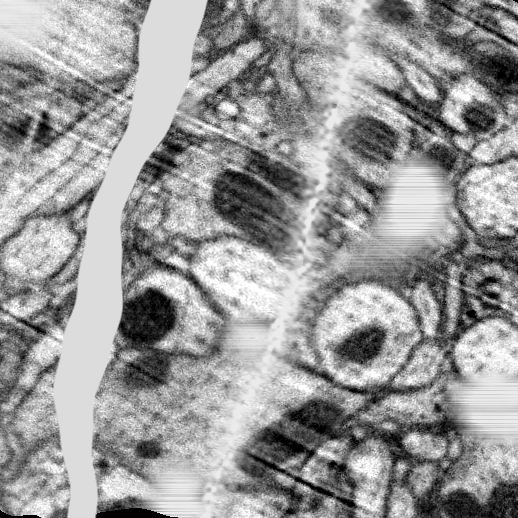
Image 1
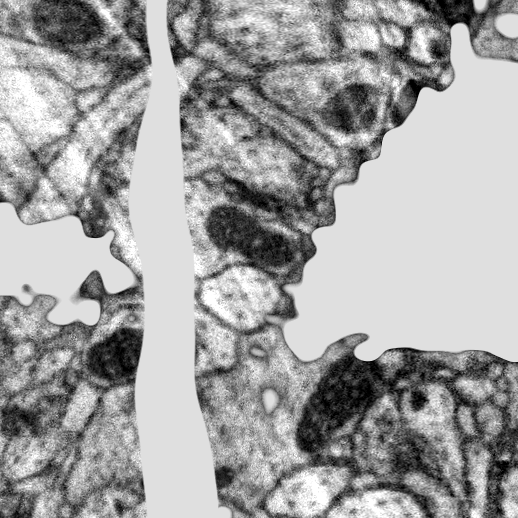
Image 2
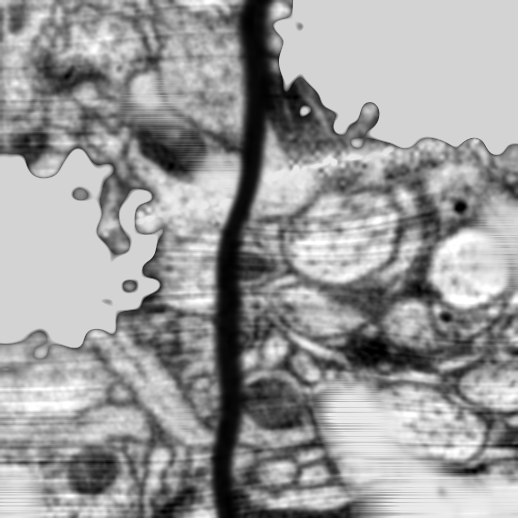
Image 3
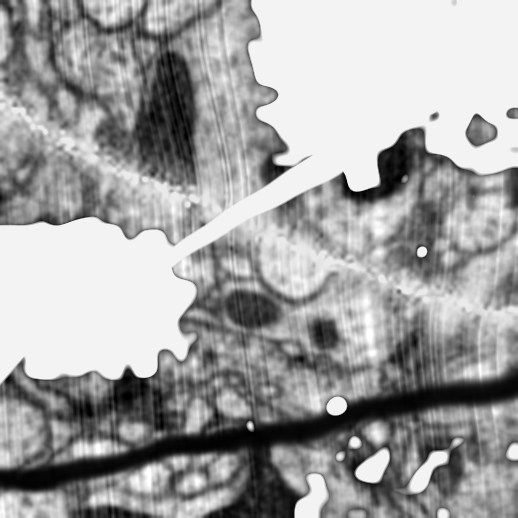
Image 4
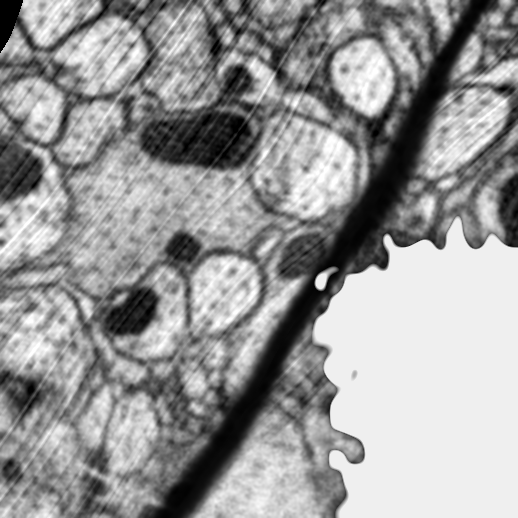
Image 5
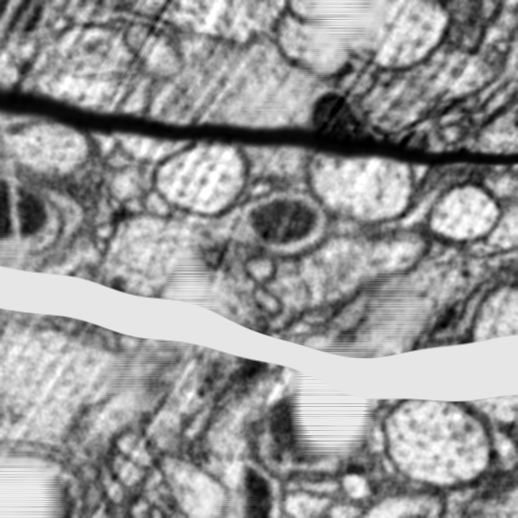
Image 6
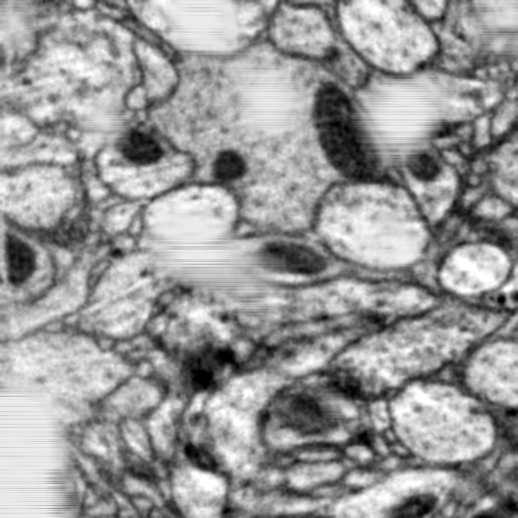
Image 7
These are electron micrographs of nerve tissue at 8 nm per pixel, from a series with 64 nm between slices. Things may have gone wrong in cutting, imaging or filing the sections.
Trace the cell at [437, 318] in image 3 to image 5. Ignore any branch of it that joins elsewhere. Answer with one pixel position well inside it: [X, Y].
[401, 47]

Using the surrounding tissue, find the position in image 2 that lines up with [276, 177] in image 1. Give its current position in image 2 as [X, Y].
[255, 201]

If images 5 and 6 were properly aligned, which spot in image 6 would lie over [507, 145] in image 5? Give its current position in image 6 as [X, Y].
[443, 498]

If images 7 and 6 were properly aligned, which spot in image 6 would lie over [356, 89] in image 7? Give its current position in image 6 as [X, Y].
[358, 97]

